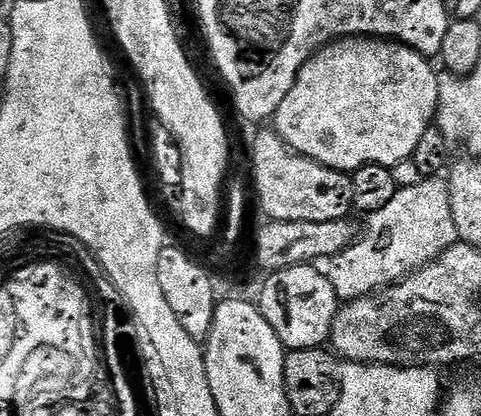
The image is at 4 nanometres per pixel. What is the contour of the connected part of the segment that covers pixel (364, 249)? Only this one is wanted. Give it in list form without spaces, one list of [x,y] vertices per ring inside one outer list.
[[[421,178],[418,185],[401,187],[395,193],[397,195],[389,194],[385,198],[382,209],[367,216],[365,223],[368,224],[362,227],[356,241],[327,264],[326,278],[332,290],[335,291],[337,300],[361,299],[364,295],[371,295],[385,287],[391,287],[394,283],[399,283],[419,267],[424,267],[432,259],[437,259],[449,242],[452,214],[448,212],[445,184],[439,178]]]

